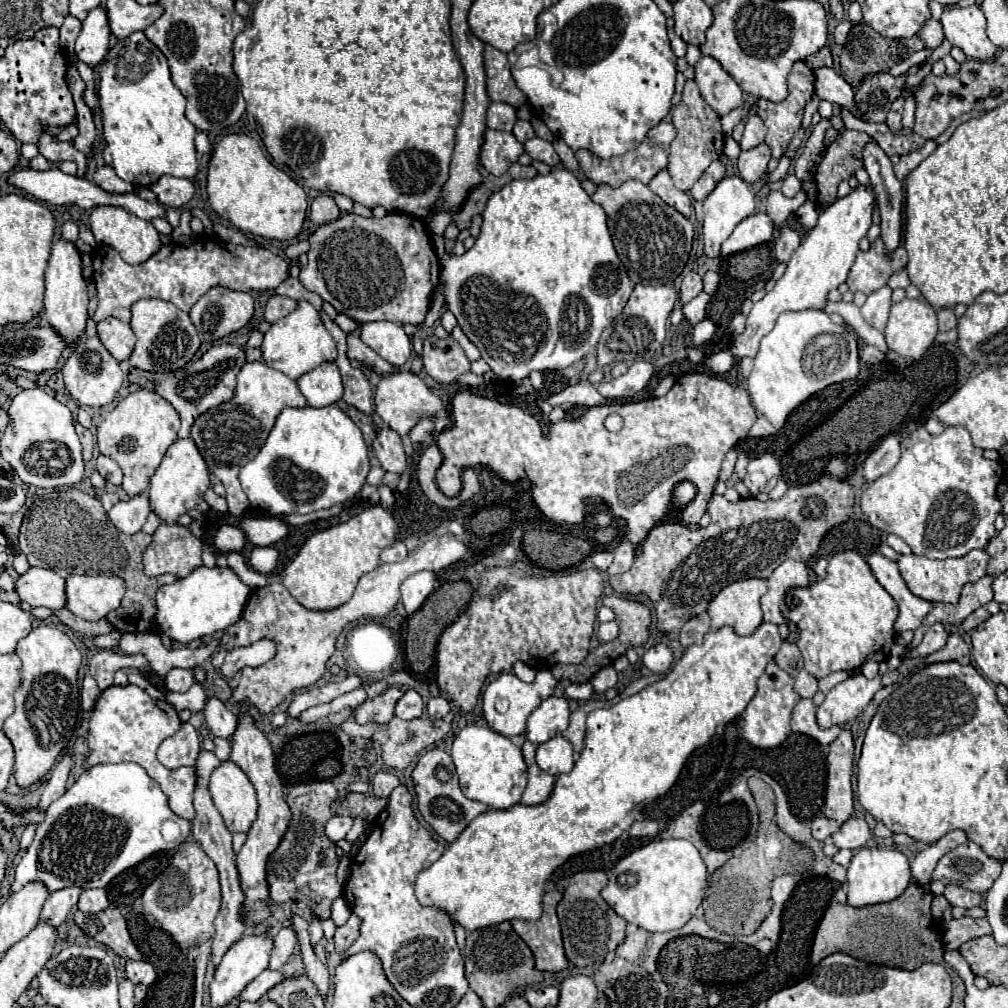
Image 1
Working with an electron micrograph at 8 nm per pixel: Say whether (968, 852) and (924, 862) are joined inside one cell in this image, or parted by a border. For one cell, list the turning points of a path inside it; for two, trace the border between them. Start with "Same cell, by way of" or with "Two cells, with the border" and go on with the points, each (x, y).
Two cells, with the border (932, 880), (931, 875), (939, 859), (945, 853), (951, 851), (951, 849), (966, 843), (968, 840)

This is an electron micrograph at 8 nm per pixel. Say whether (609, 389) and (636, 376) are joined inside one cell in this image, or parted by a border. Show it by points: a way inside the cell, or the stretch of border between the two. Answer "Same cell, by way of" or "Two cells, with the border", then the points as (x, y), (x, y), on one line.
Same cell, by way of (618, 389), (628, 379)

